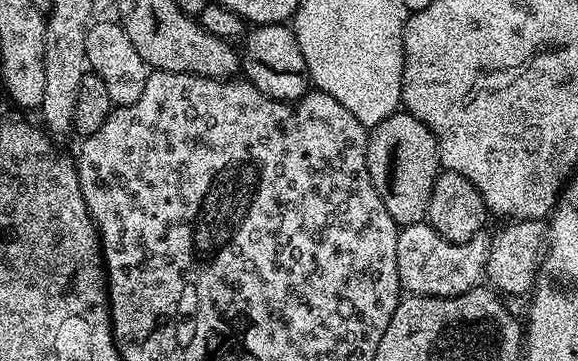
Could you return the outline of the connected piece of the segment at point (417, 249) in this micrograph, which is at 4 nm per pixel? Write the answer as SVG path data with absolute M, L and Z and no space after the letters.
M427 221L400 228L397 233L395 261L402 288L415 295L435 297L467 293L482 282L485 274L489 243L483 240L484 238L478 237L468 239L465 243L452 243L439 237L439 233L435 233L435 229Z

